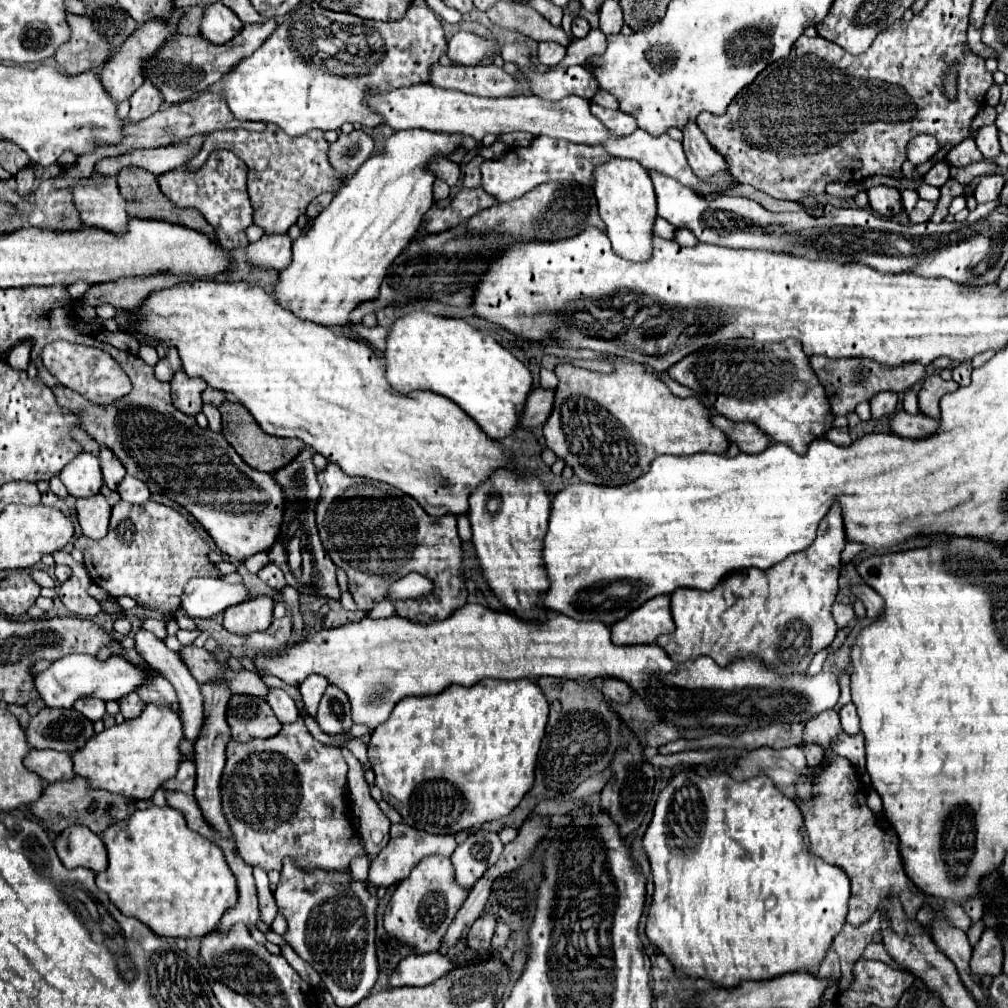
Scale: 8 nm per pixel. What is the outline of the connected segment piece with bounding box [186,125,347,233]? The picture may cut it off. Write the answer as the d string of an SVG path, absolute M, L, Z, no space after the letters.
M267 125L263 133L251 133L245 129L213 131L207 135L201 151L186 166L198 169L215 149L233 151L249 167L247 187L255 211L253 217L265 233L287 233L317 195L327 191L337 193L347 183L347 177L341 177L341 173L331 167L329 143L319 129L299 137L289 137L277 125Z

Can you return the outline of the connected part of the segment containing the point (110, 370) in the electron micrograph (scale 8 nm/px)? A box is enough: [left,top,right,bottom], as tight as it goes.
[43,341,131,405]

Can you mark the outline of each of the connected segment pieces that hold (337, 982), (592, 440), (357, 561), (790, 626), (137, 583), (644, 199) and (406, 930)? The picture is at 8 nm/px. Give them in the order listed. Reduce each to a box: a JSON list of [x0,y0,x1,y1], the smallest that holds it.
[[275,861,379,1007],[543,359,729,487],[315,463,467,623],[611,505,845,675],[75,501,221,615],[593,157,657,261],[385,855,469,953]]

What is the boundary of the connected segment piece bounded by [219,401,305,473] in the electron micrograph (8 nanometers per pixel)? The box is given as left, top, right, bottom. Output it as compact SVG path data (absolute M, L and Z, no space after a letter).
M225 401L221 407L221 421L223 421L223 437L227 439L227 443L239 453L239 457L253 469L257 471L265 471L265 473L275 473L275 469L283 469L291 459L295 459L295 455L305 447L303 441L299 439L283 439L283 437L273 437L267 435L259 423L253 419L253 415L241 405L241 403L233 403L233 401Z

